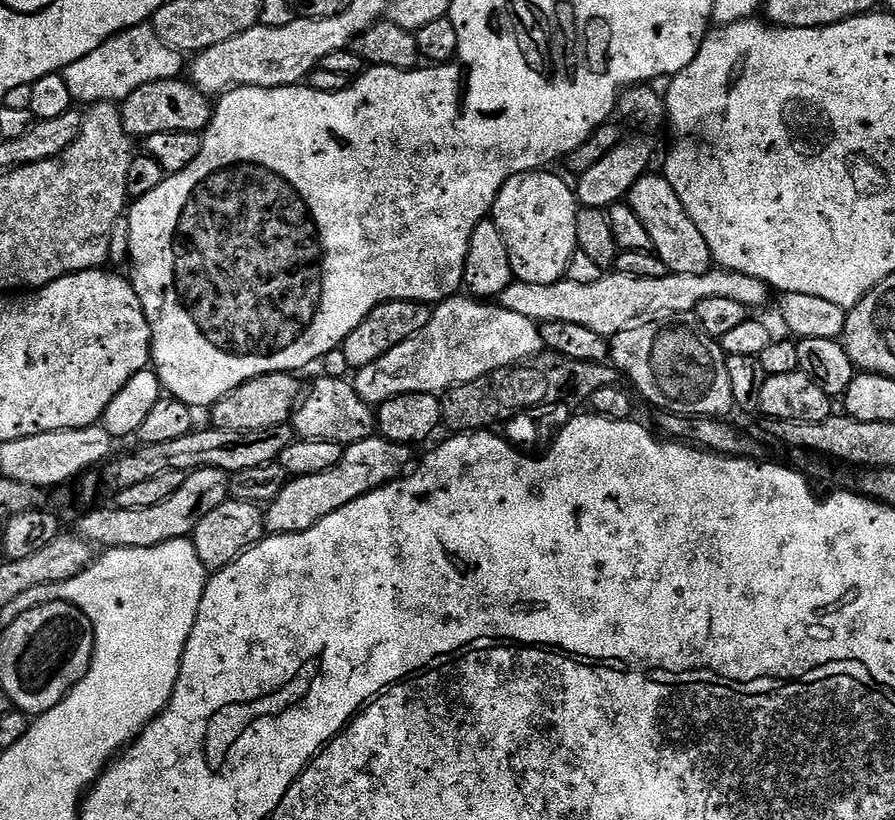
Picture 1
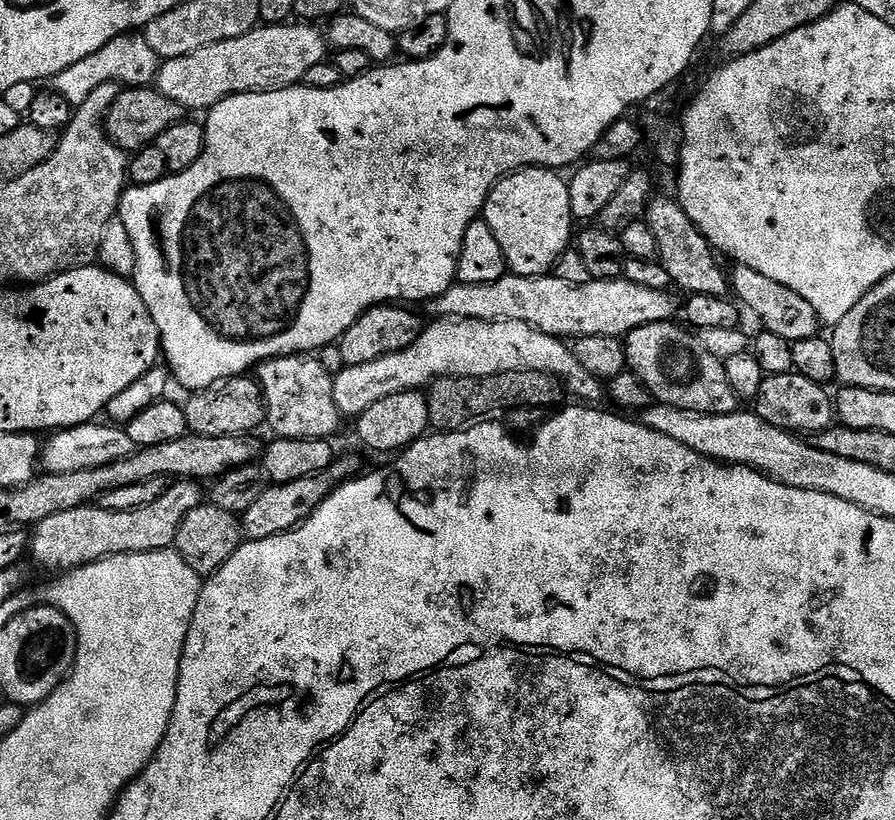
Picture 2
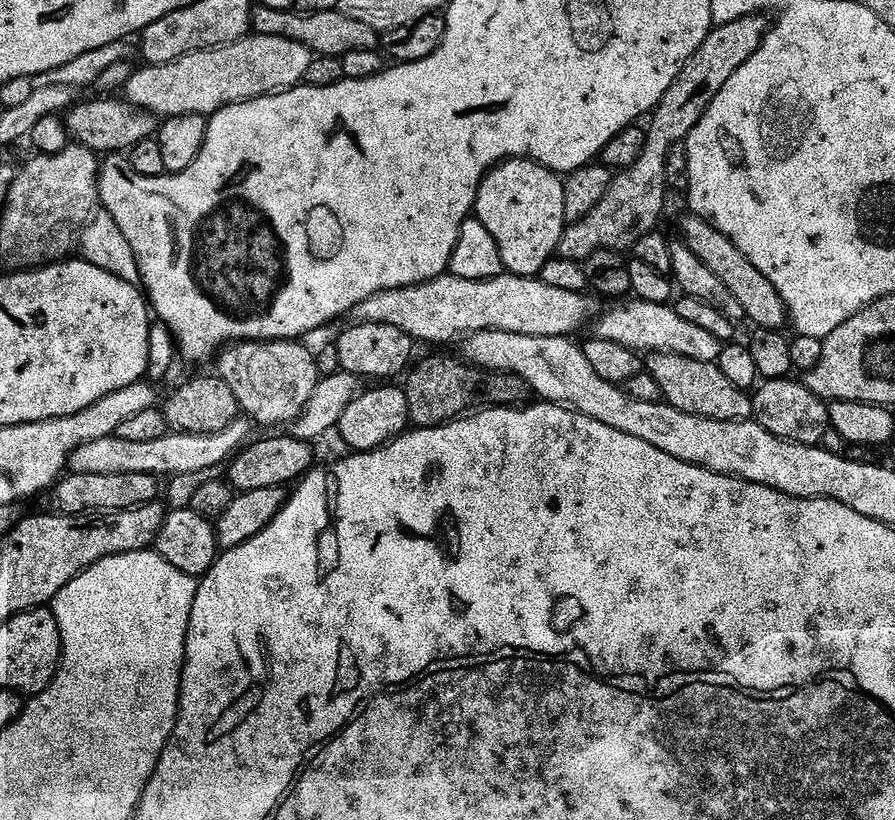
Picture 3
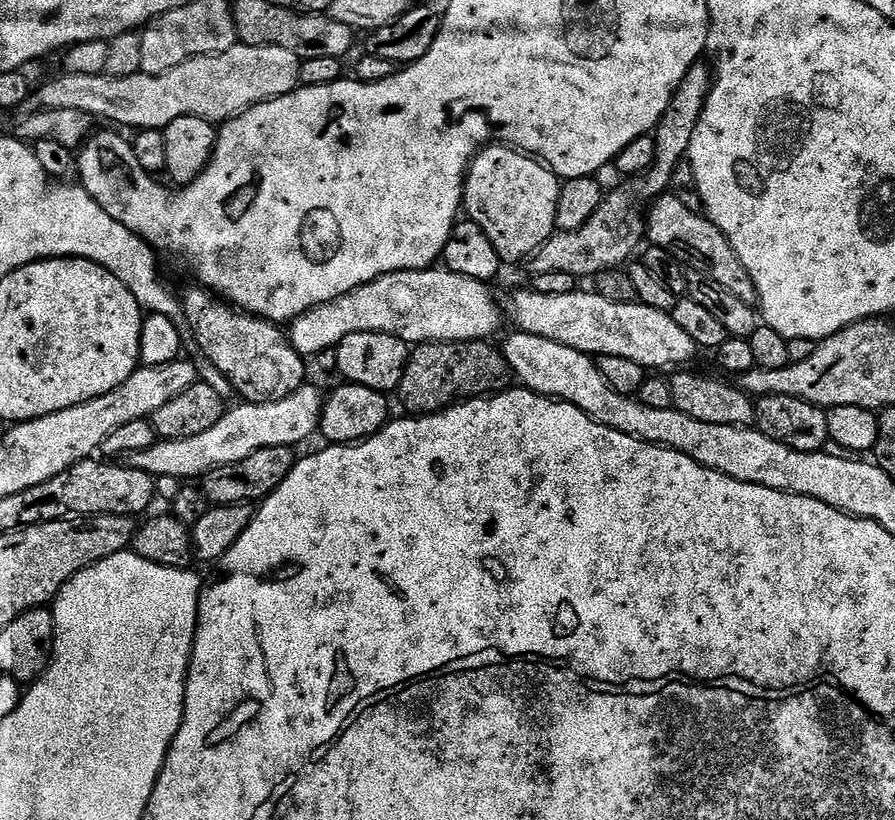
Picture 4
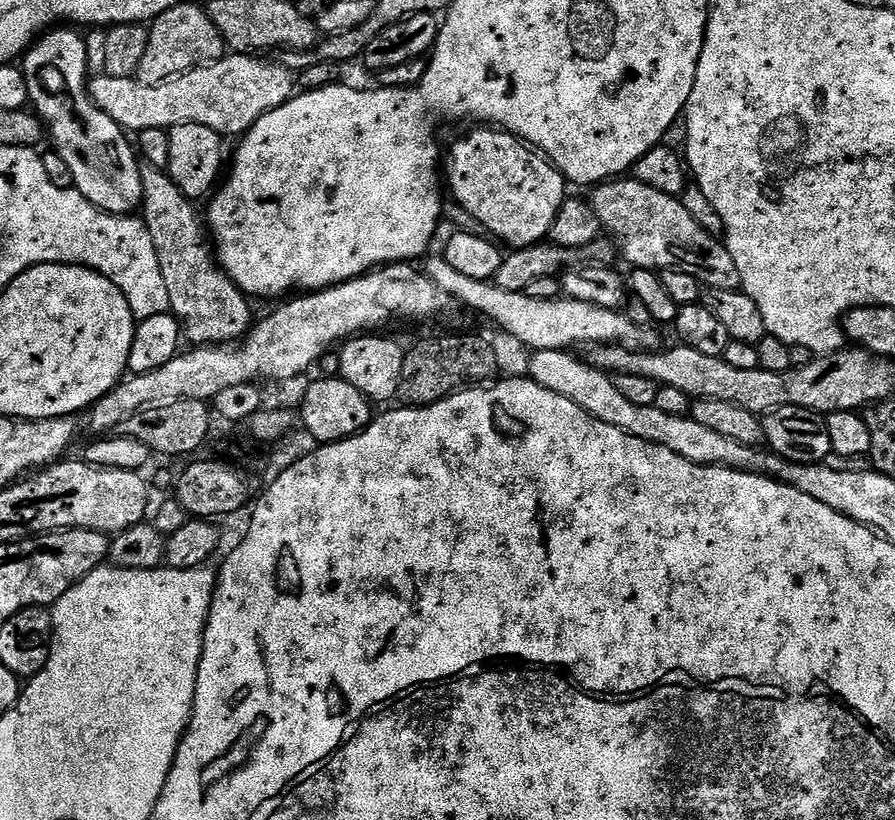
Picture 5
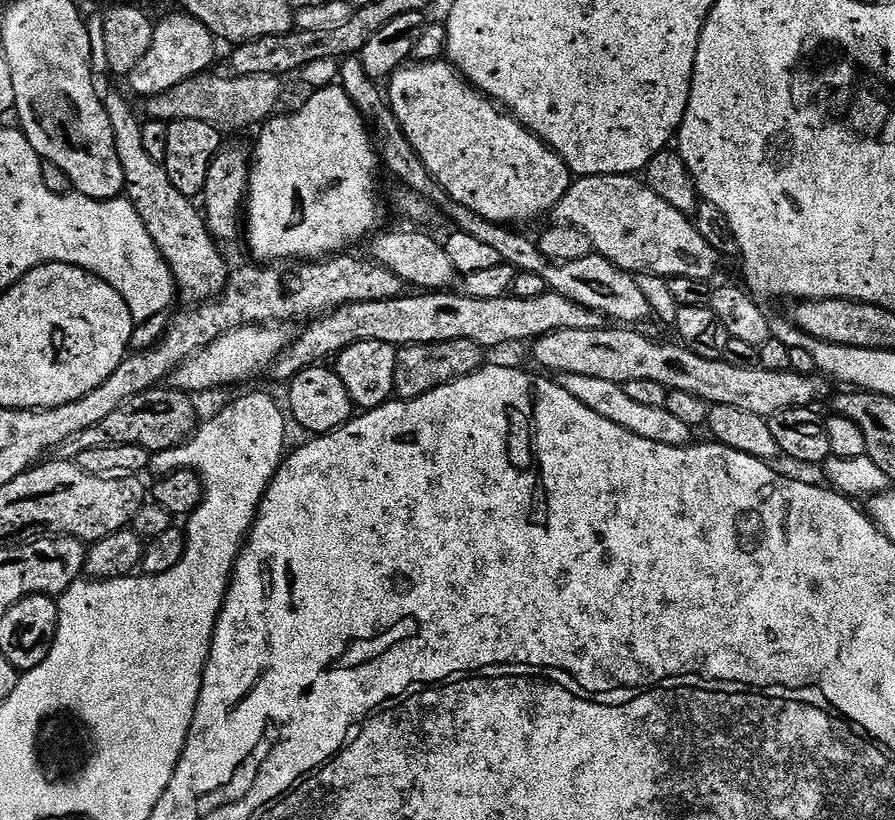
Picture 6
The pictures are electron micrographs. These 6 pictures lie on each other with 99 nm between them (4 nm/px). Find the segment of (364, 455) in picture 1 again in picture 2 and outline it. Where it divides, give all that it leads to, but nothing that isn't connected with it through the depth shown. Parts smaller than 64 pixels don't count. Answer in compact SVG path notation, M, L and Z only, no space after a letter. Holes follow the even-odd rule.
M344 456L333 459L332 465L324 472L314 474L310 478L298 478L298 482L272 484L265 487L258 498L254 498L254 506L242 513L242 532L248 540L261 540L277 536L296 528L322 503L334 489L339 488L346 480L361 475L360 460L356 456Z

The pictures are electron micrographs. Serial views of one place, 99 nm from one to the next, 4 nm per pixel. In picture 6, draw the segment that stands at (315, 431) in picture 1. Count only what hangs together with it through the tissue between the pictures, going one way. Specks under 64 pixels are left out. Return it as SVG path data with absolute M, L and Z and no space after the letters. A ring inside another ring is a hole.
M120 92L105 95L103 101L106 114L110 118L110 130L114 130L114 146L118 150L118 162L122 162L123 195L132 203L134 210L138 210L138 218L142 218L142 222L146 222L146 230L150 230L150 238L154 238L162 258L170 266L179 299L182 298L186 302L185 305L188 306L198 306L216 299L228 284L230 267L228 268L223 254L220 253L221 245L212 237L204 212L197 205L195 208L192 205L195 203L190 197L181 194L174 186L174 182L170 182L170 174L166 174L163 164L154 162L154 158L150 158L150 154L147 153L142 143L144 124L136 117L131 102Z

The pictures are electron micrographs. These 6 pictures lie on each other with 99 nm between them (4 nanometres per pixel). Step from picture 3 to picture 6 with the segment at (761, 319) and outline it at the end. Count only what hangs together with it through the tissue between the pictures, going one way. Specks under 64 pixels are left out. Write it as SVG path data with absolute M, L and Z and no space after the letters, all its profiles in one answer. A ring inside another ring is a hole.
M602 174L573 179L554 209L555 219L582 230L592 243L595 255L605 256L614 266L633 274L649 272L671 278L698 278L715 281L722 257L702 238L686 214L658 198L643 179L629 174Z

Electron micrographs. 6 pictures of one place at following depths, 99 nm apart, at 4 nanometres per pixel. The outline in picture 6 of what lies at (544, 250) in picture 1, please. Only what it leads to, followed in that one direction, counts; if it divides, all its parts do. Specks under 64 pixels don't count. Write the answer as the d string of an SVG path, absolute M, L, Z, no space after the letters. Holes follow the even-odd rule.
M443 59L425 64L412 62L398 69L387 81L386 99L410 146L414 146L418 158L422 158L426 170L434 174L438 186L442 186L454 202L466 206L466 210L474 210L474 214L490 222L524 226L520 224L536 220L547 212L549 215L572 185L574 177L555 150L518 123L515 116L473 88L451 63Z

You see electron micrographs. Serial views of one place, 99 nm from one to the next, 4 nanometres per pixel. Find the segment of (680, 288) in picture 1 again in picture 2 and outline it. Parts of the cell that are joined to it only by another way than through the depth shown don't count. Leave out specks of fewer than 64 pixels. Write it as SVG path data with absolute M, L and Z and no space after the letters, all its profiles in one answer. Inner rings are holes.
M506 274L498 282L489 284L452 285L444 296L431 301L430 308L440 318L453 320L513 320L526 322L551 336L625 337L638 326L672 320L678 312L678 300L671 291L646 290L623 278L616 280L593 279L588 284L574 286L562 282L555 274L547 276L517 276Z

